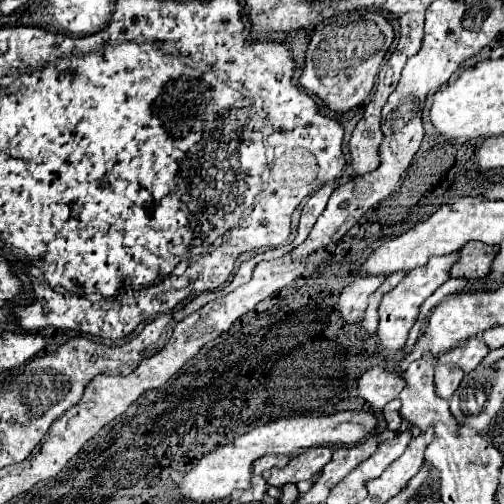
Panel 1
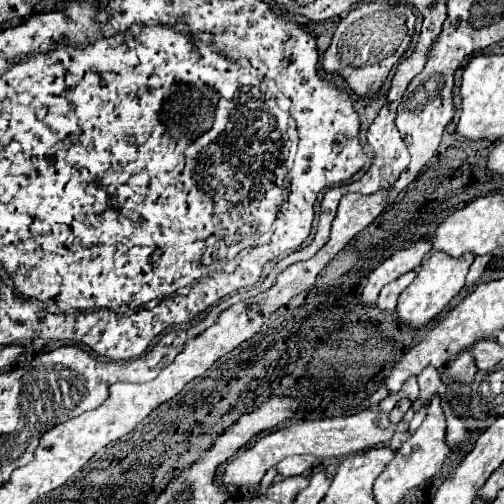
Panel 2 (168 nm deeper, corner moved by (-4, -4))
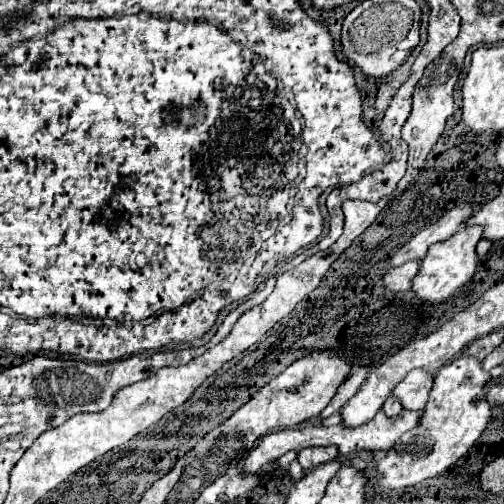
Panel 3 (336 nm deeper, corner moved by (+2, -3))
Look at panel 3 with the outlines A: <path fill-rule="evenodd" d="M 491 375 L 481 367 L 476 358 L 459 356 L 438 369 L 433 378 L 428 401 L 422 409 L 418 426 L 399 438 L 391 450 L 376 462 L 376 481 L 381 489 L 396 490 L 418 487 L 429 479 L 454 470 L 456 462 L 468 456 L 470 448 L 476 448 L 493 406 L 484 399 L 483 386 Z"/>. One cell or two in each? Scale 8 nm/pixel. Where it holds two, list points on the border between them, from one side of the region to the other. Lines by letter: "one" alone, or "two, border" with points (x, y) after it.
A: one

